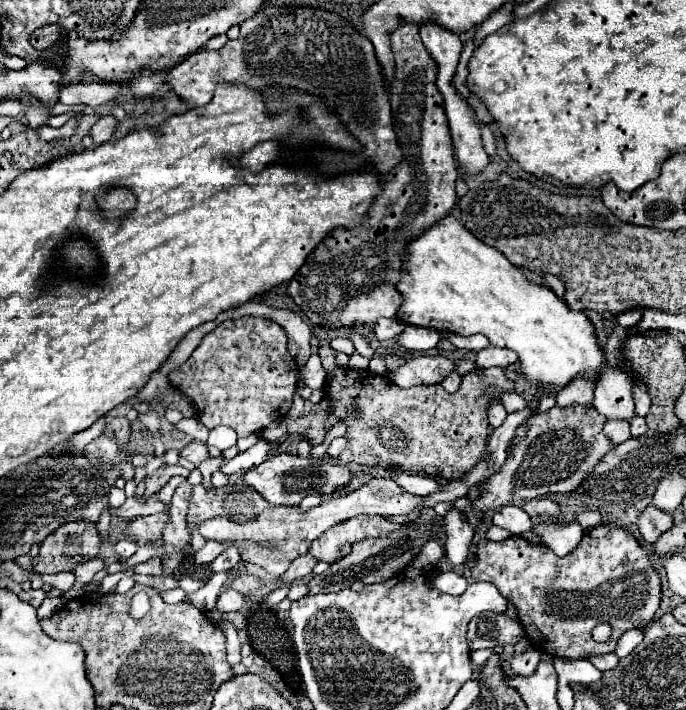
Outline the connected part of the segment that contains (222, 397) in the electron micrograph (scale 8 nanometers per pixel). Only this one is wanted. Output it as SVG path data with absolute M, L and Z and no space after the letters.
M252 316L222 322L214 332L204 336L198 350L194 350L194 354L182 366L178 366L168 374L170 384L192 400L199 412L198 419L201 423L208 426L211 425L209 422L213 422L213 417L220 417L222 424L238 428L240 436L258 434L270 422L280 420L288 414L296 390L296 378L298 378L298 366L286 348L284 328L272 320L252 318Z

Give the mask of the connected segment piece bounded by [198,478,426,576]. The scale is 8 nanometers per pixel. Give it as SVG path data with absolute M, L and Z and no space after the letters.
M372 478L360 490L356 490L352 494L346 494L346 496L340 496L340 498L332 498L332 500L308 510L308 514L302 514L300 508L274 508L274 510L270 510L270 514L262 514L256 520L248 520L248 522L242 522L242 524L226 520L226 518L212 518L212 520L206 520L206 522L198 524L198 530L206 540L270 542L274 546L272 550L246 548L246 550L240 550L242 558L248 558L248 562L266 568L274 576L282 576L288 570L288 566L292 564L292 560L296 560L298 556L308 554L308 548L314 542L314 538L318 538L324 530L328 530L336 522L354 518L358 514L380 514L380 516L408 514L416 506L420 506L424 500L426 500L424 496L414 496L414 494L404 492L392 478Z

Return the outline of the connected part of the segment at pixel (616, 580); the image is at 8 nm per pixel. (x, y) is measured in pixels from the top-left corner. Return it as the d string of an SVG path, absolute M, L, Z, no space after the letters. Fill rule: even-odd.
M610 522L586 530L578 548L564 558L556 556L548 546L530 544L522 536L510 536L504 542L492 542L484 538L478 542L472 580L494 584L500 594L516 606L518 622L522 624L532 648L550 654L552 658L568 660L586 660L592 654L614 652L618 638L626 630L644 628L654 620L662 598L660 576L652 568L652 562L644 548L628 530ZM600 622L608 622L612 626L612 638L606 644L598 644L590 636L592 628Z

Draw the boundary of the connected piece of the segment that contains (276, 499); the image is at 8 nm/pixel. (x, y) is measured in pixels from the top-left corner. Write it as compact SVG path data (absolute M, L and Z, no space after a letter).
M280 454L248 470L248 474L242 480L254 486L254 490L258 490L274 506L298 506L306 494L320 494L320 496L332 494L348 486L354 476L356 474L346 464L338 464L336 460L328 456L302 458L302 456L292 456L292 454Z

